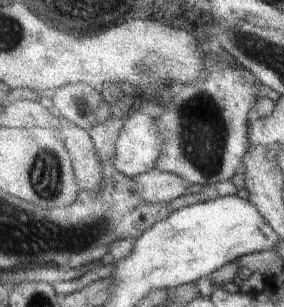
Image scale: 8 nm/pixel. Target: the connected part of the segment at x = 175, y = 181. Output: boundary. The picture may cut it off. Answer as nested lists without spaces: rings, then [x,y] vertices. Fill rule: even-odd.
[[[157,168],[133,179],[139,195],[142,195],[142,198],[149,203],[175,201],[177,197],[187,193],[187,187],[189,186],[179,176],[162,172]]]

